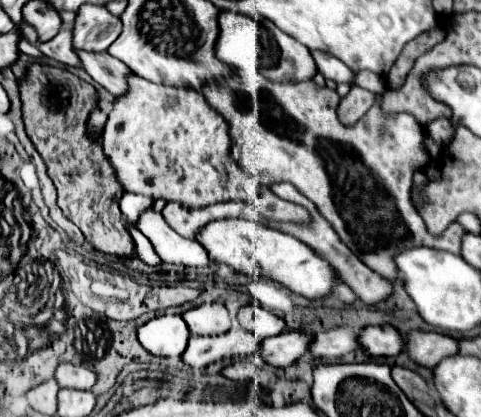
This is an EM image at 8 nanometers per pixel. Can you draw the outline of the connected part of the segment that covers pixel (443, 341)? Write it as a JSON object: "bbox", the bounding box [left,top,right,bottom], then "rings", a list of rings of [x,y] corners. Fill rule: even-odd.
{"bbox":[404,331,456,367],"rings":[[[410,331],[404,351],[422,367],[436,367],[442,359],[456,355],[456,339],[434,331]]]}

